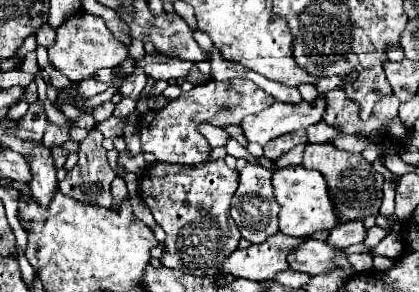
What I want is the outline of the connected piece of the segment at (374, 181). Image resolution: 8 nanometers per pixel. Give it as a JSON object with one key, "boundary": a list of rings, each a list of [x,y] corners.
{"boundary":[[[307,144],[305,146],[305,158],[303,166],[309,170],[323,172],[327,186],[331,186],[331,196],[335,196],[335,206],[339,208],[341,222],[349,220],[363,220],[369,214],[375,214],[381,206],[381,188],[383,188],[383,176],[375,174],[371,164],[361,154],[351,154],[345,150],[335,148],[333,144]]]}

